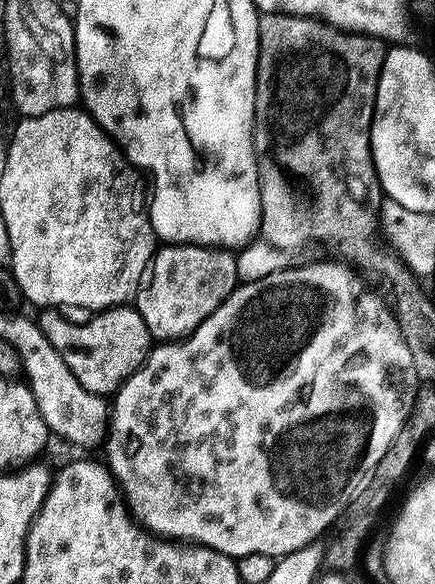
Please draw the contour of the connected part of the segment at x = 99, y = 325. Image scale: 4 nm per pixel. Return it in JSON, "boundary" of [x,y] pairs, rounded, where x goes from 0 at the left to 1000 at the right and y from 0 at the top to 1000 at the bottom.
{"boundary":[[[303,522],[253,526],[246,533],[214,538],[205,553],[163,553],[145,546],[138,541],[145,538],[129,529],[101,529],[90,538],[87,551],[106,584],[124,591],[184,658],[207,673],[232,680],[255,678],[276,668],[276,661],[340,613],[354,587],[349,572],[336,563],[336,550],[326,550],[320,533]]]}

